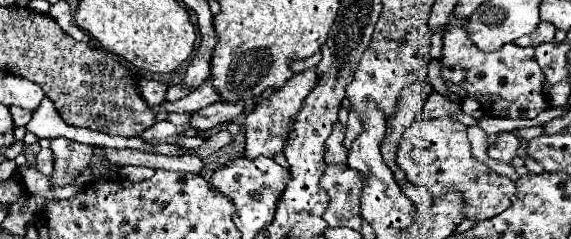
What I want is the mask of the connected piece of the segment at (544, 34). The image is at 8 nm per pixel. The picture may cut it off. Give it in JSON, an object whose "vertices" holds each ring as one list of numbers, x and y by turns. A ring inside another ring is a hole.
{"vertices":[[539,22,535,32,519,38,515,44,517,46,539,46,543,42,553,42,553,36,555,36,555,26,549,22]]}

